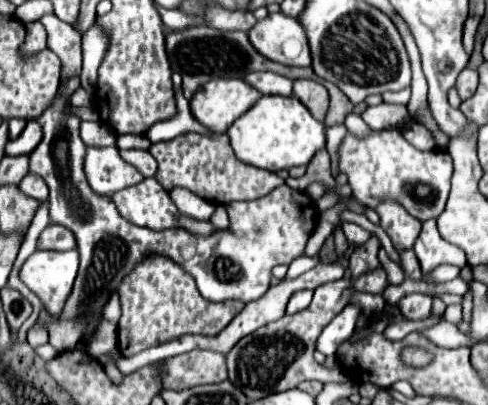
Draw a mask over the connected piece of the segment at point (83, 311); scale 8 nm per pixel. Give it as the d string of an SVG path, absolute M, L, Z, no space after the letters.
M66 78L52 104L36 118L42 126L42 140L30 154L30 172L44 178L50 188L50 220L70 228L78 242L80 270L74 288L60 314L62 320L88 320L82 332L82 342L88 344L102 320L102 310L108 304L112 292L120 282L150 254L166 256L182 266L194 280L200 294L210 302L222 302L238 298L242 302L258 300L266 294L272 280L272 268L278 264L290 264L296 256L302 256L306 240L316 228L316 212L312 200L304 194L282 184L268 196L252 202L232 204L230 226L216 230L214 238L194 238L184 228L148 230L124 222L114 202L100 200L88 188L84 180L84 142L80 138L80 118L70 114L72 94L80 88L80 78Z

